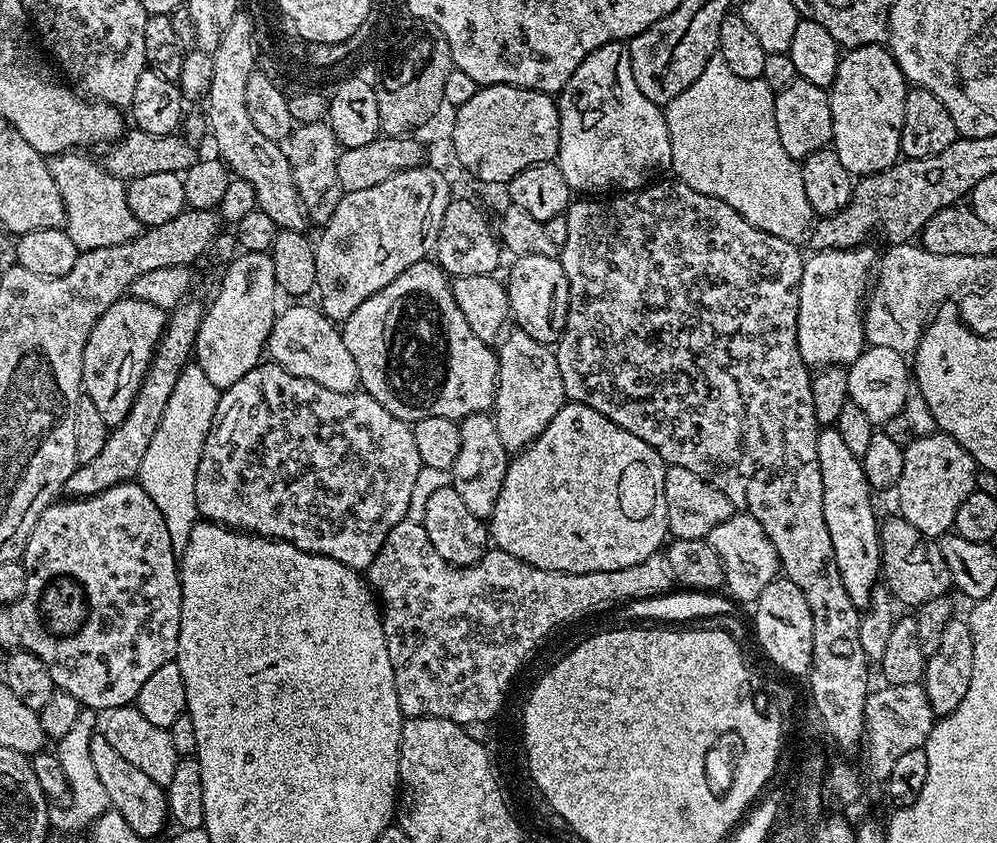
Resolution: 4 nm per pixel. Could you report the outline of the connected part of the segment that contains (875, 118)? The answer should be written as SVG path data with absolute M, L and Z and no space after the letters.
M883 43L860 44L841 55L828 92L832 115L830 144L853 177L873 176L901 159L900 135L908 89L902 70Z

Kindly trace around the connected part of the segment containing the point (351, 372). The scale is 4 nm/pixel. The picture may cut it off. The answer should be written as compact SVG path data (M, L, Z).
M296 302L293 308L288 308L284 313L277 315L272 321L272 329L268 335L268 343L266 352L275 363L279 364L290 374L294 374L298 378L306 378L318 382L322 386L326 386L330 390L338 390L339 392L357 391L360 375L354 366L354 358L350 358L350 350L346 350L346 344L341 329L337 327L333 321L329 320L319 307L312 308L308 302Z

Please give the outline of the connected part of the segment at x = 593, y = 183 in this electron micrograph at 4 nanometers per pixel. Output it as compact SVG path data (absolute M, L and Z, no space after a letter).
M613 42L591 52L559 93L558 107L558 163L573 193L627 194L644 190L663 168L671 169L668 123L661 105L650 102L638 90L623 43Z

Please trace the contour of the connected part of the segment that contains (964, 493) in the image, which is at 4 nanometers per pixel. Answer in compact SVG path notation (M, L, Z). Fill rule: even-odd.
M939 430L930 436L915 437L903 445L903 450L902 478L898 478L894 489L896 504L900 507L897 508L899 515L903 516L906 522L910 522L910 526L914 526L914 530L918 530L925 538L939 538L955 525L958 506L962 506L962 502L966 502L966 498L970 498L970 494L977 491L977 462L953 436Z

